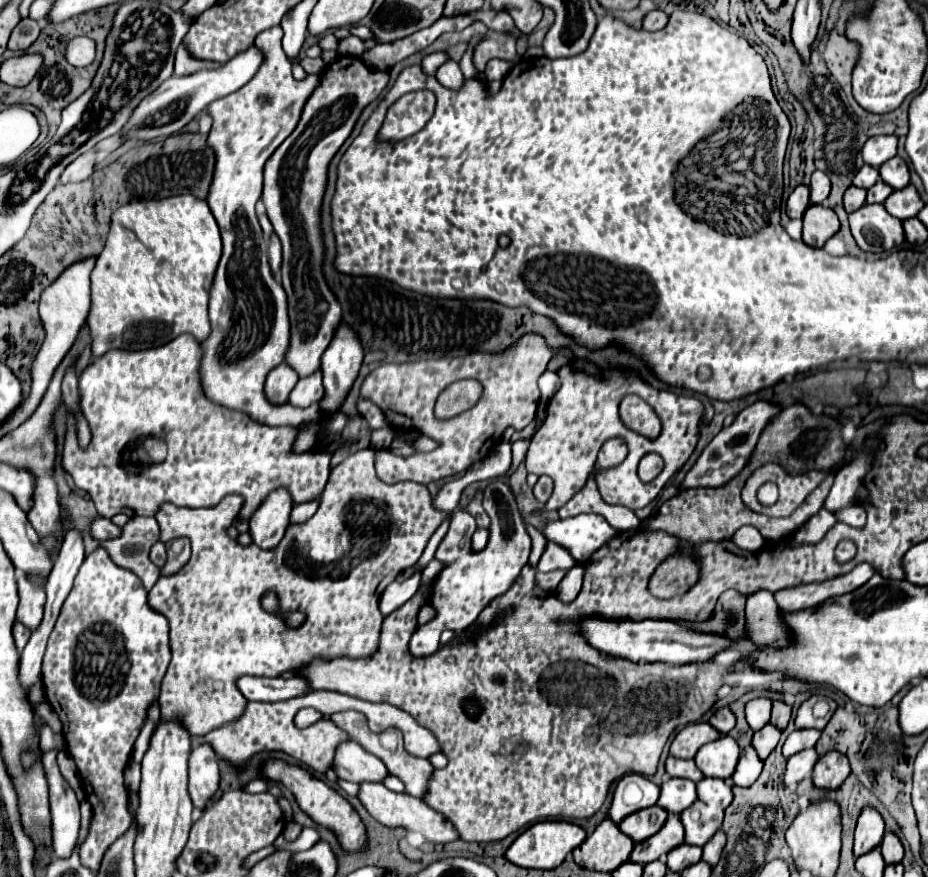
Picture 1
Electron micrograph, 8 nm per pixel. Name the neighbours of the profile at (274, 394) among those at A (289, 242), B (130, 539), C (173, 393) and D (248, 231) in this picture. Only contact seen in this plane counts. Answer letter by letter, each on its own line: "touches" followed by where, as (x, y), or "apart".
A: touches (293, 369)
B: apart
C: apart
D: touches (266, 381)

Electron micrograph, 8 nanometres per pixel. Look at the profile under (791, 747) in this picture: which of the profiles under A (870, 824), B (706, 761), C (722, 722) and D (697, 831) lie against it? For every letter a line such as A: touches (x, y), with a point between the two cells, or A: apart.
A: apart
B: apart
C: apart
D: apart

